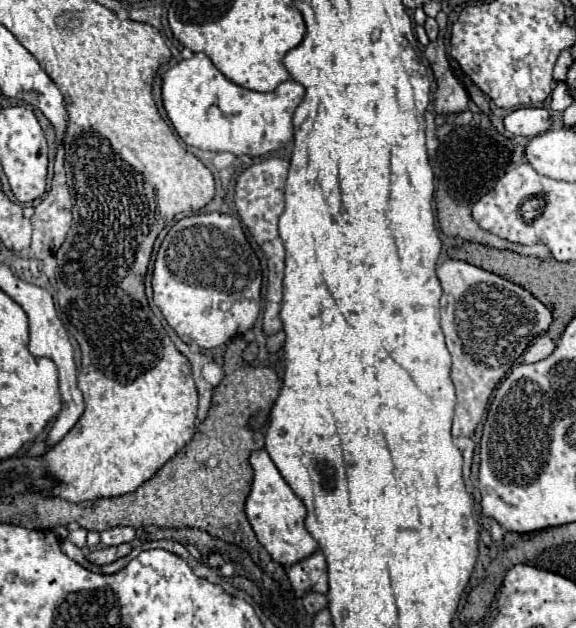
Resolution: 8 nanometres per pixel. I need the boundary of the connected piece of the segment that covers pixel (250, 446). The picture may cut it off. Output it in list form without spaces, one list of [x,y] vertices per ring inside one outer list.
[[[234,339],[224,353],[226,377],[214,389],[214,401],[202,431],[196,431],[194,439],[170,459],[150,481],[140,485],[134,493],[120,497],[68,503],[56,495],[36,495],[26,491],[22,495],[22,525],[28,529],[52,529],[58,525],[80,525],[88,531],[104,531],[116,525],[142,527],[194,527],[222,539],[224,543],[234,543],[250,553],[252,561],[264,571],[282,573],[280,565],[272,561],[268,551],[256,539],[248,517],[244,513],[244,503],[252,485],[252,467],[248,457],[252,451],[264,447],[264,437],[268,429],[268,401],[270,407],[280,393],[280,379],[268,367],[250,367],[242,361],[242,339]]]

